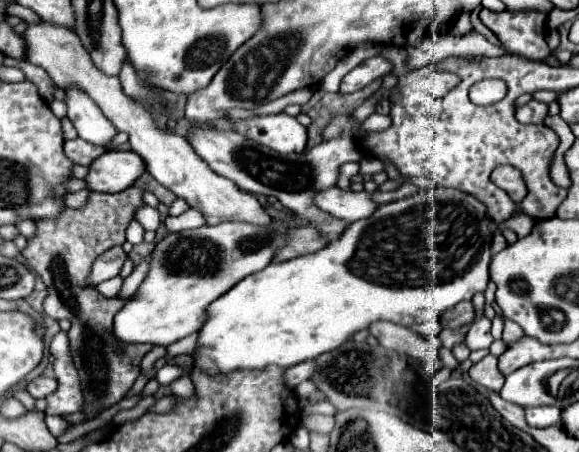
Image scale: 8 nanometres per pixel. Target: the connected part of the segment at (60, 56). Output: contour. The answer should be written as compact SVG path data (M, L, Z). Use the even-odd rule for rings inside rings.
M41 23L41 25L29 25L27 31L23 33L23 39L27 43L27 61L43 67L59 89L77 87L83 93L87 93L103 111L103 115L115 125L117 131L129 133L131 151L135 151L137 155L143 155L147 163L147 171L163 187L171 189L177 197L187 199L187 203L193 209L201 211L207 219L207 225L219 225L225 221L247 221L255 225L271 223L271 217L265 213L265 209L261 207L255 195L241 191L229 179L213 173L207 167L207 163L203 163L203 159L195 155L193 147L187 143L185 137L159 129L151 113L123 93L119 77L103 75L103 71L95 67L95 63L91 61L91 57L87 55L85 47L81 45L79 37L73 31L55 27L51 23Z

